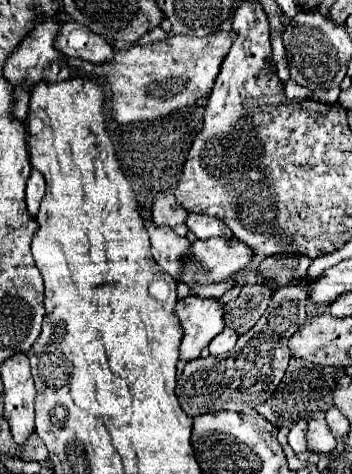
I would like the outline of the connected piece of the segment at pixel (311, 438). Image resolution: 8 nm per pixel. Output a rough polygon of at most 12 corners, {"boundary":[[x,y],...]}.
{"boundary":[[324,412],[310,418],[308,452],[328,454],[336,438],[328,430]]}

